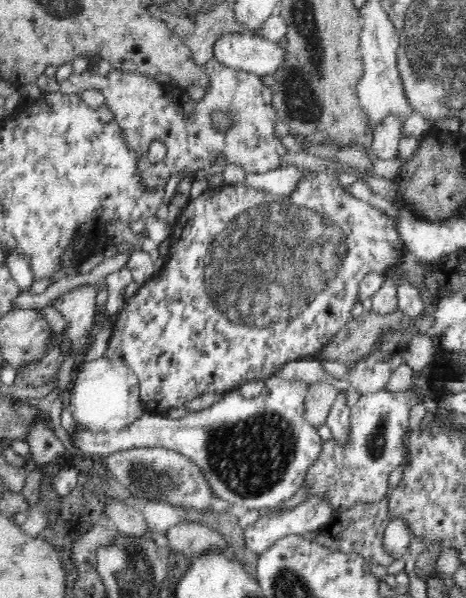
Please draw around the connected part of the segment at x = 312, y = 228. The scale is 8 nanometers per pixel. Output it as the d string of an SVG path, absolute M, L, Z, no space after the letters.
M328 167L324 171L312 171L308 173L308 177L297 183L297 188L288 197L259 192L255 188L243 185L224 185L214 189L208 187L197 198L190 199L186 207L178 213L169 237L169 252L163 268L158 275L141 284L135 294L125 301L115 318L112 335L104 353L106 357L122 361L137 376L141 400L149 413L162 413L171 408L179 408L186 402L208 393L228 394L250 381L265 381L276 375L286 363L314 358L319 350L328 345L338 330L353 318L350 311L359 301L358 285L361 278L370 272L384 274L386 270L400 263L406 247L396 231L396 221L388 213L379 211L346 191L345 187L340 186L338 175L339 173Z

